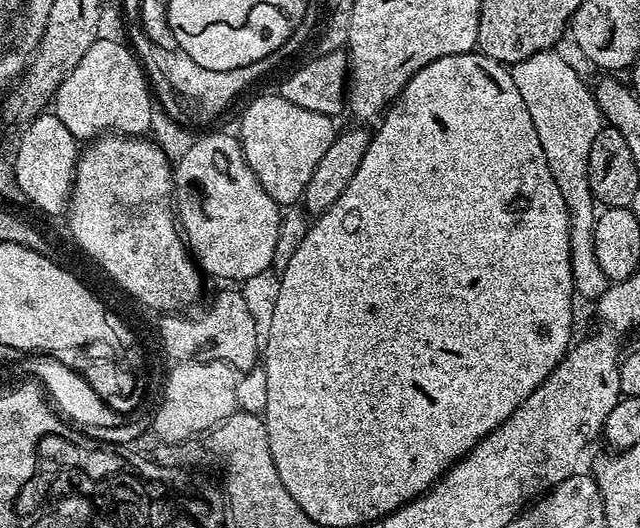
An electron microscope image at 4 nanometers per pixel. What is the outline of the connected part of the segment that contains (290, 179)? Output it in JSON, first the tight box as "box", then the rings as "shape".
{"box":[239,92,339,206],"shape":[[[276,92],[265,93],[246,107],[245,114],[241,117],[241,133],[239,132],[241,150],[247,163],[255,171],[259,183],[263,183],[267,195],[271,195],[271,199],[275,199],[278,205],[296,206],[304,198],[307,183],[311,183],[311,175],[315,175],[315,167],[319,167],[319,159],[323,159],[327,147],[331,147],[331,143],[337,138],[339,129],[333,124],[334,118],[319,111],[295,107],[295,103],[283,99]]]}

